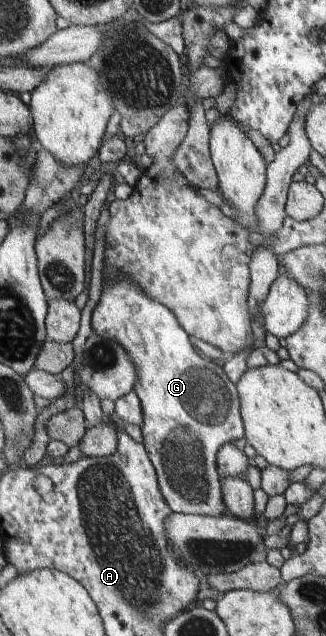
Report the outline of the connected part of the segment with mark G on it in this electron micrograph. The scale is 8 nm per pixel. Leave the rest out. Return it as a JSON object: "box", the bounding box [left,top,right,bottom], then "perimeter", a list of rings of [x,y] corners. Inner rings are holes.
{"box":[91,277,246,517],"perimeter":[[[120,277],[115,281],[105,280],[107,284],[103,284],[103,291],[101,292],[100,301],[94,308],[91,316],[92,332],[107,337],[111,340],[116,340],[130,355],[130,359],[134,361],[137,367],[138,379],[134,384],[134,391],[139,395],[142,402],[142,411],[144,414],[144,421],[142,424],[142,431],[144,434],[144,445],[149,451],[151,460],[154,462],[155,468],[158,470],[158,479],[162,487],[162,493],[166,498],[167,504],[171,507],[173,513],[185,513],[186,515],[209,515],[210,517],[220,517],[228,513],[226,500],[222,491],[221,475],[218,471],[218,452],[223,445],[234,440],[239,440],[246,436],[246,426],[242,417],[242,403],[240,402],[240,394],[238,386],[229,380],[229,375],[225,374],[225,370],[218,366],[212,360],[205,359],[197,348],[189,342],[191,340],[190,334],[181,326],[179,319],[173,314],[170,308],[164,304],[153,300],[150,296],[145,294],[145,291],[138,284],[132,283],[130,277]]]}

